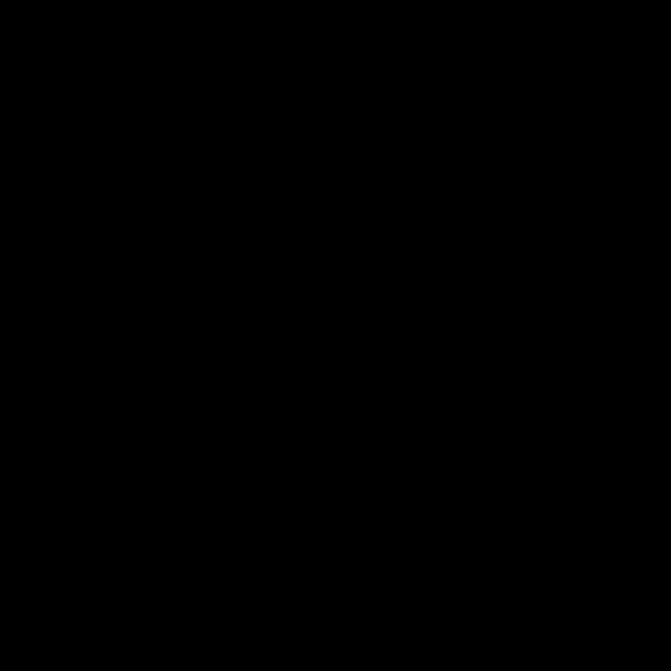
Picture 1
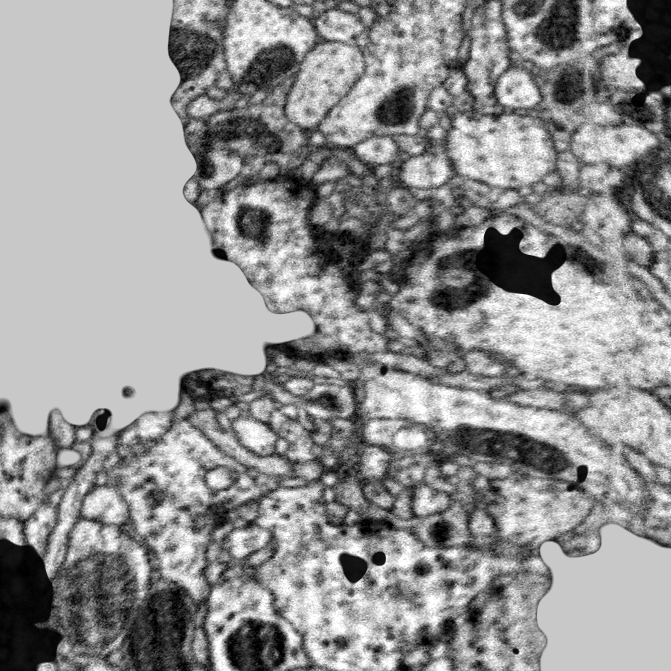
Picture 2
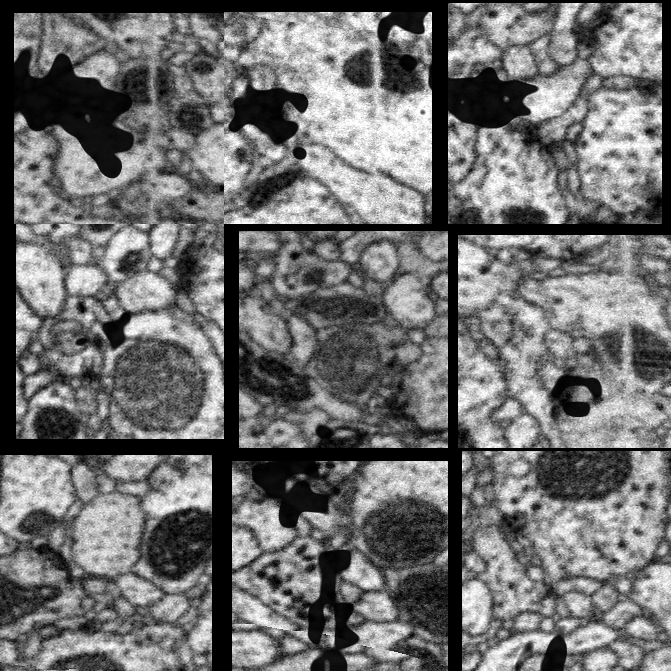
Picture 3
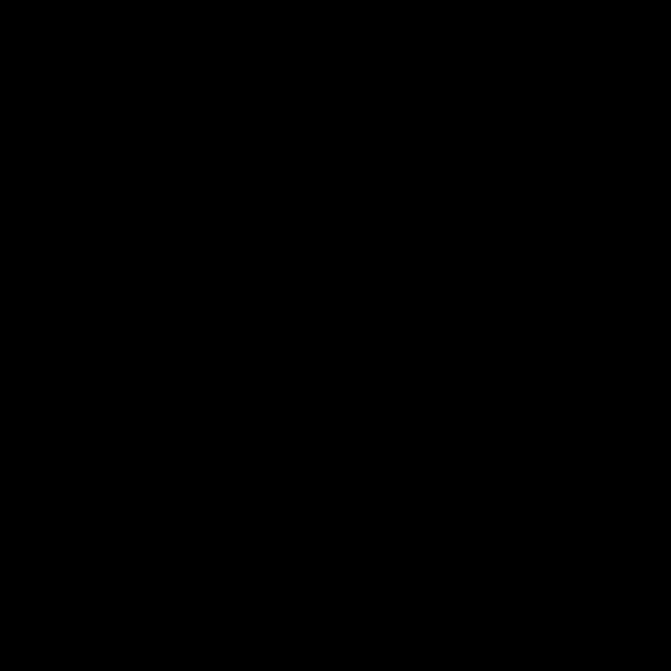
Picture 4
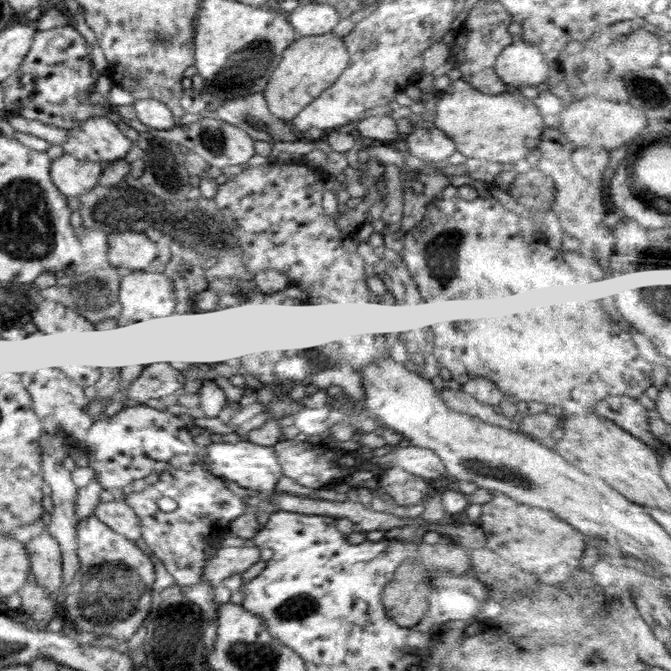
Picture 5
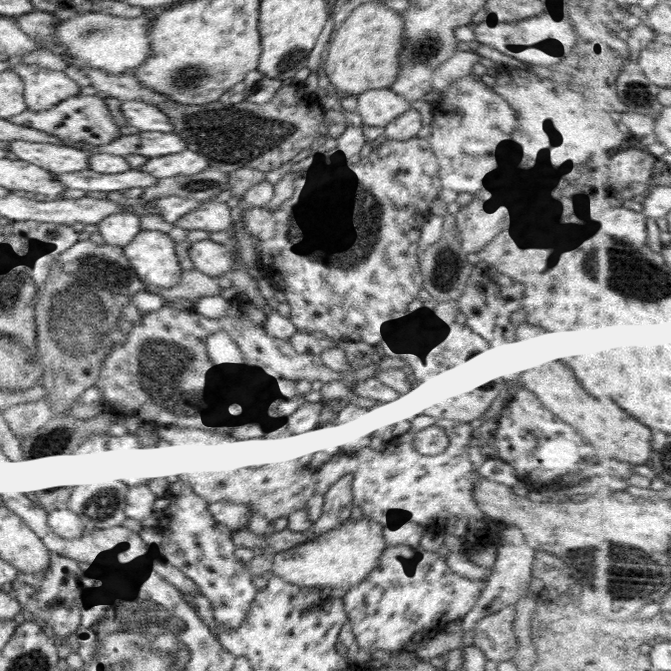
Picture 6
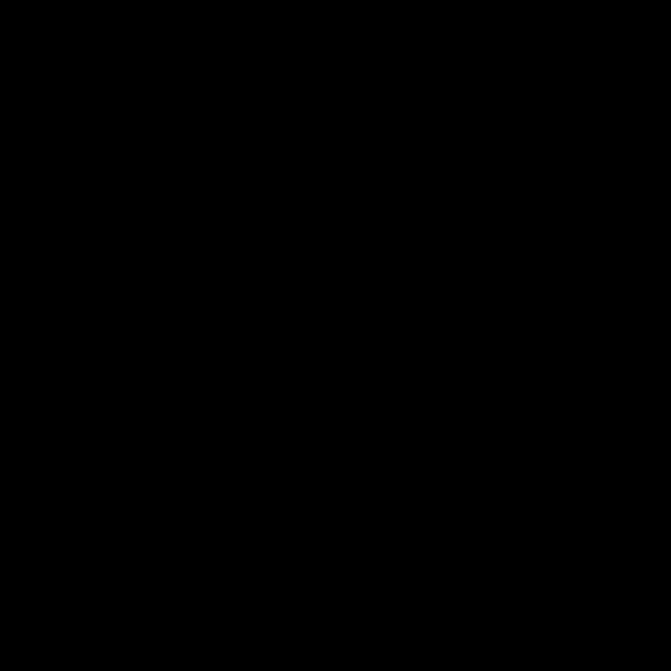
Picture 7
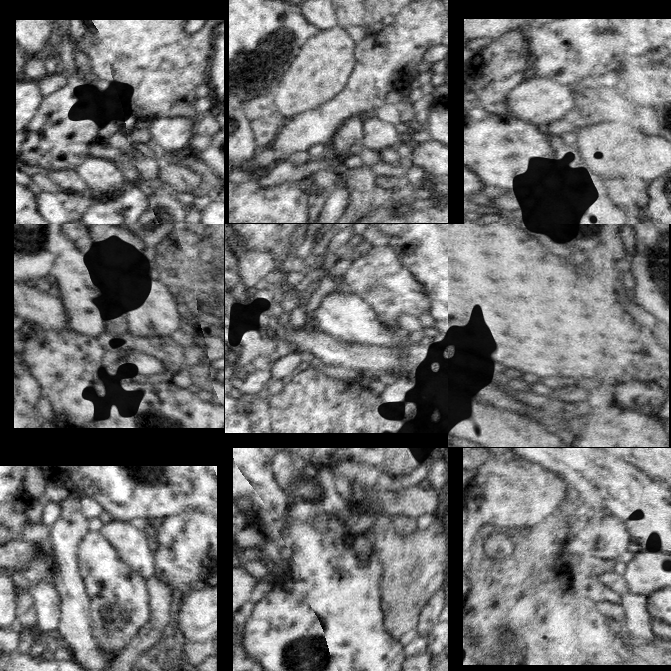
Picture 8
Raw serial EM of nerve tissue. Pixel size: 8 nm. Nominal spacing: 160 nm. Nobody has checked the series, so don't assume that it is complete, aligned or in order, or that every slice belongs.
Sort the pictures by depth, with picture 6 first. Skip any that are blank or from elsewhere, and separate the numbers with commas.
6, 3, 2, 5, 8

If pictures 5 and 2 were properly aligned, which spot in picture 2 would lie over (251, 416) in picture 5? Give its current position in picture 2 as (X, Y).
(242, 385)

